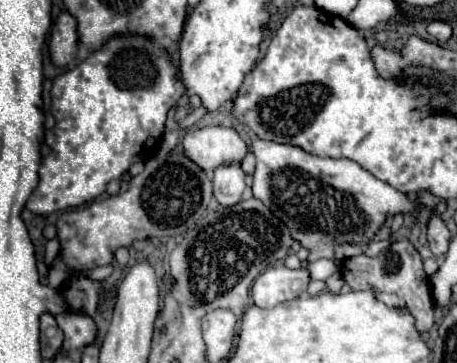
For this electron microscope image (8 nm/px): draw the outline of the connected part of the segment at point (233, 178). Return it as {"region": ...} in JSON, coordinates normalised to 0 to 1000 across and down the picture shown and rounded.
{"region":[[[481,457],[468,468],[468,545],[481,567],[512,567],[534,529],[534,474],[525,457]]]}

